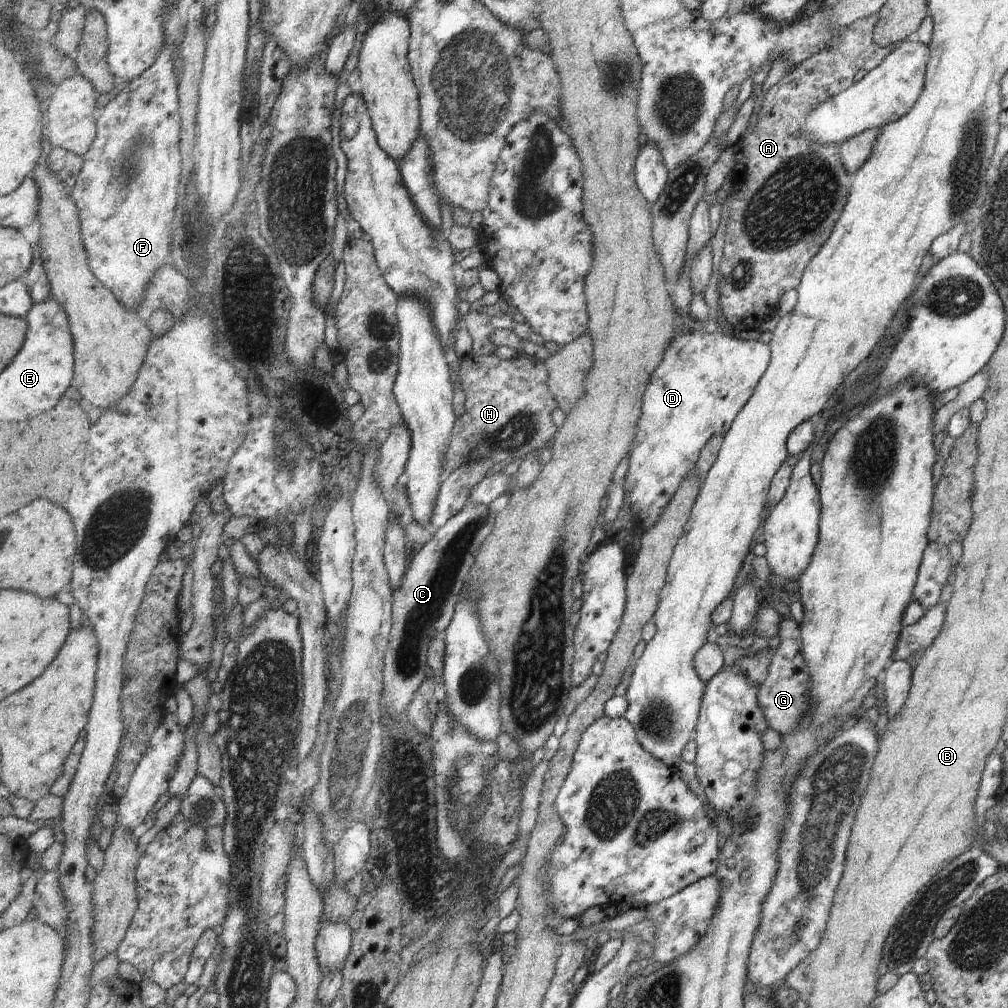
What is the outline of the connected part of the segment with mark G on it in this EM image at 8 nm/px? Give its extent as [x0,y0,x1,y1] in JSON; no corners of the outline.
[756,620,809,736]

